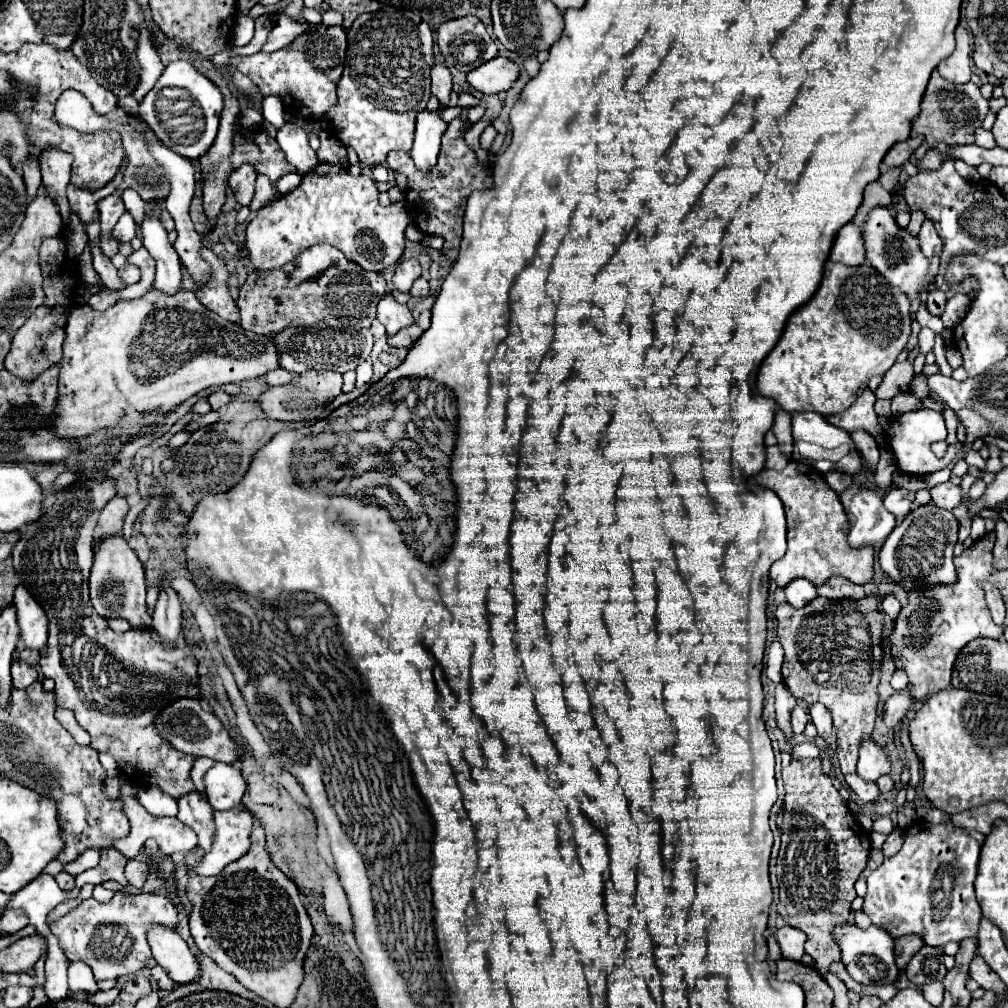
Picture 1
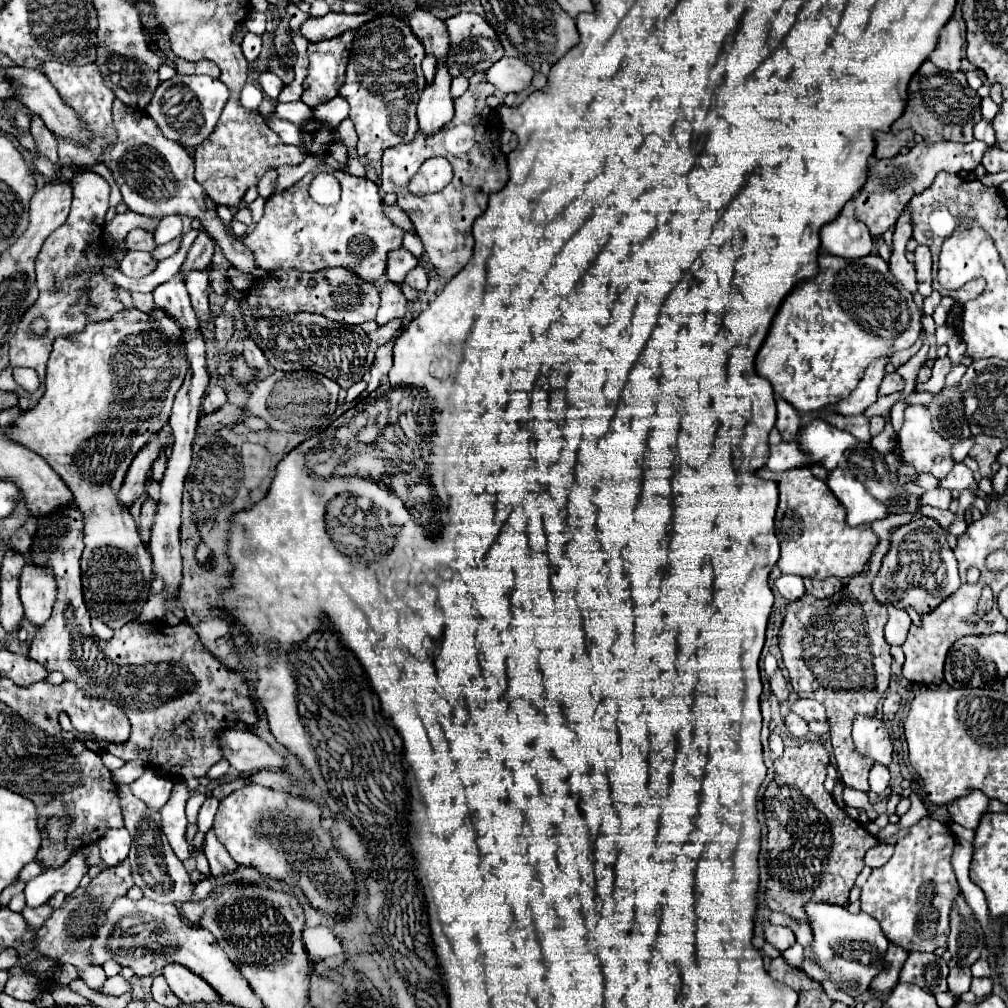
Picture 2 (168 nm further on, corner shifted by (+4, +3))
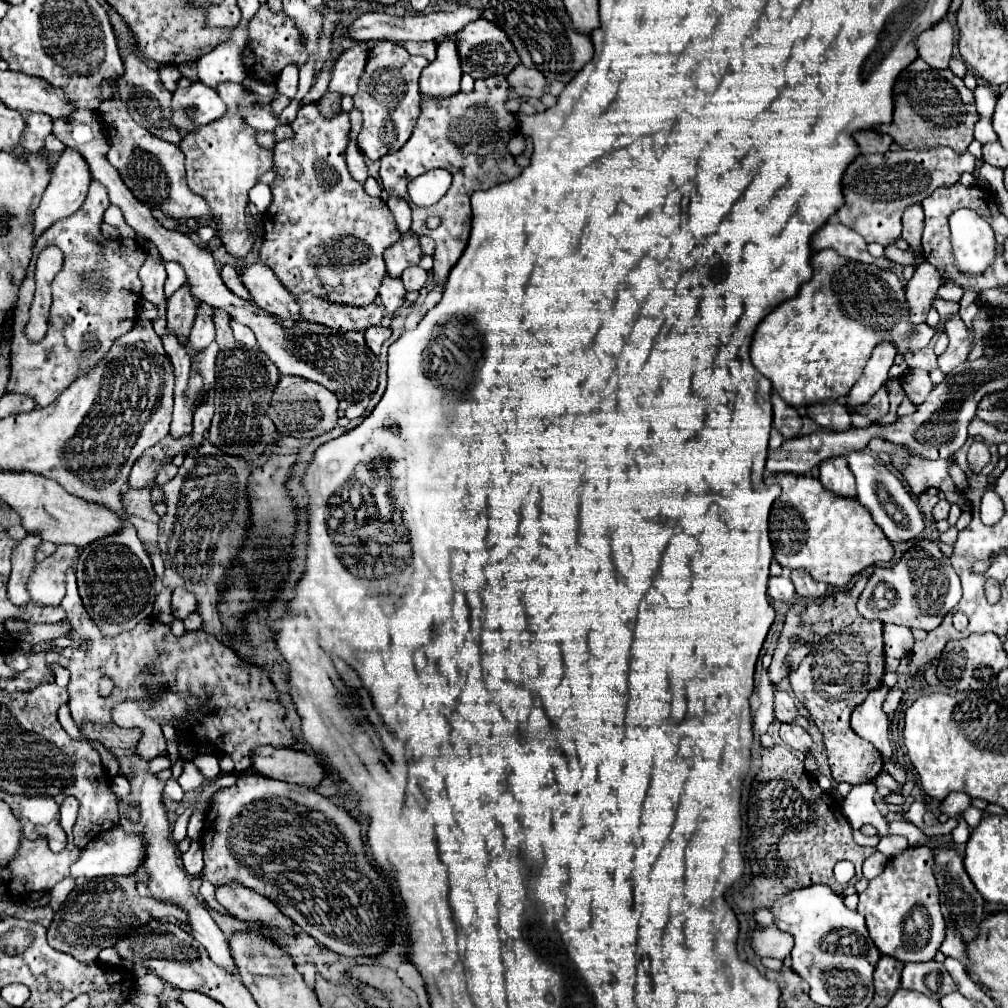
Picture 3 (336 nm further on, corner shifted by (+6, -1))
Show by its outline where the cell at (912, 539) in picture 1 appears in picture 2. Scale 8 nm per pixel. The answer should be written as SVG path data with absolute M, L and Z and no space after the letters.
M918 514L912 522L896 528L890 538L890 550L882 560L882 568L872 582L876 598L898 608L914 606L918 614L934 610L944 598L960 588L960 576L952 548L948 546L944 528L928 516Z

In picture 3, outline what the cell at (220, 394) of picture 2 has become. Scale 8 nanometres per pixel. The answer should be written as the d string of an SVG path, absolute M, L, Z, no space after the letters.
M204 402L194 410L194 430L192 430L192 446L200 446L204 442L204 432L210 428L214 416L214 404Z

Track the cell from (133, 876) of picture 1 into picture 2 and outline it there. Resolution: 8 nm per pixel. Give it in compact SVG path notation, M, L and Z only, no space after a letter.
M128 862L98 872L98 876L92 878L88 888L74 890L70 896L66 896L64 904L52 912L52 916L46 920L46 924L36 932L34 950L44 956L54 958L56 962L74 964L76 968L80 968L82 980L90 988L100 990L100 986L106 980L106 974L100 966L92 964L92 958L88 954L90 944L92 944L92 934L96 934L96 920L100 926L100 918L104 918L104 910L108 910L108 904L112 904L114 898L124 896L128 892L128 888L132 888L132 886L134 886L134 878L132 878L132 870L130 870Z

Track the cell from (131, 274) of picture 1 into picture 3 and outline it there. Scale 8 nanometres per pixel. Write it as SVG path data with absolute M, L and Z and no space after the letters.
M148 256L142 270L140 270L140 278L142 278L142 298L156 304L158 310L164 308L166 310L166 302L164 302L164 282L166 282L166 268L160 256Z

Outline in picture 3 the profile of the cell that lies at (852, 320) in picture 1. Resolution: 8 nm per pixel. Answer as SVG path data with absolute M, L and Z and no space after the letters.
M834 250L814 252L810 266L814 272L812 280L802 284L796 298L786 300L782 306L770 312L766 320L760 322L750 346L752 364L772 382L772 390L778 392L786 402L790 402L790 406L798 408L812 402L844 400L850 388L858 382L874 346L882 338L892 338L896 342L896 348L904 354L910 350L926 348L938 332L928 324L910 326L904 288L892 270L886 272L872 264L848 260Z

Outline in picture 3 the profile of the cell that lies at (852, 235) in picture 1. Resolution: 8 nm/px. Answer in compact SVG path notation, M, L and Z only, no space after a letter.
M832 219L818 230L818 234L814 234L810 238L810 248L814 252L824 250L824 248L832 248L846 258L854 258L854 260L860 260L860 262L866 262L866 264L874 264L878 268L892 268L888 258L884 258L884 256L874 258L874 256L868 254L866 242L860 234L846 228L844 224L834 224Z

